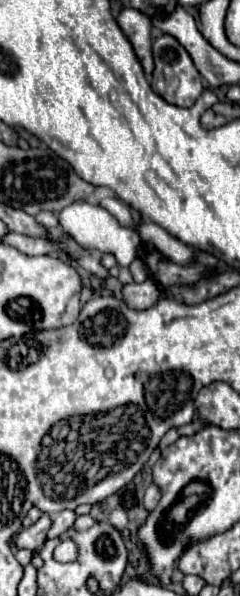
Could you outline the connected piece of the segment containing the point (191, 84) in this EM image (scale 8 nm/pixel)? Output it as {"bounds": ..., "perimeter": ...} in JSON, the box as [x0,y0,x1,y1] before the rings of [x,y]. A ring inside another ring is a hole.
{"bounds":[152,34,204,108],"perimeter":[[[162,34],[160,38],[154,40],[154,78],[152,78],[152,88],[166,98],[166,102],[182,106],[182,108],[190,108],[198,96],[202,94],[204,86],[202,86],[202,76],[200,72],[194,68],[194,62],[190,58],[190,54],[184,50],[184,46],[170,34]]]}

